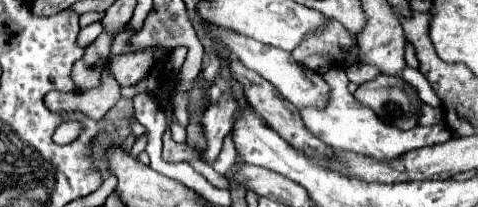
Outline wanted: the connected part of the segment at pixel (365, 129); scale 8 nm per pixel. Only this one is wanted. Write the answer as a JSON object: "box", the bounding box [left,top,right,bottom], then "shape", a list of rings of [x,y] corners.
{"box":[301,68,451,160],"shape":[[[331,68],[327,72],[327,82],[329,82],[329,102],[325,102],[325,106],[321,110],[317,110],[315,106],[301,110],[301,118],[305,122],[305,128],[311,134],[315,134],[317,138],[321,138],[333,150],[351,150],[351,152],[373,156],[379,160],[391,160],[391,158],[405,154],[407,150],[441,144],[441,142],[447,142],[451,138],[451,132],[445,124],[415,126],[413,130],[407,130],[407,132],[383,124],[371,108],[359,104],[353,98],[353,94],[347,90],[349,80],[347,80],[343,68],[341,70]]]}

